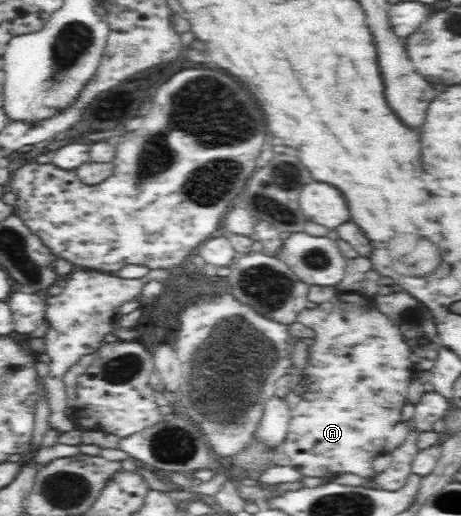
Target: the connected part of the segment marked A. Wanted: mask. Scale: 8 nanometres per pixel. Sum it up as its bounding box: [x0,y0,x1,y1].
[283,294,412,479]

